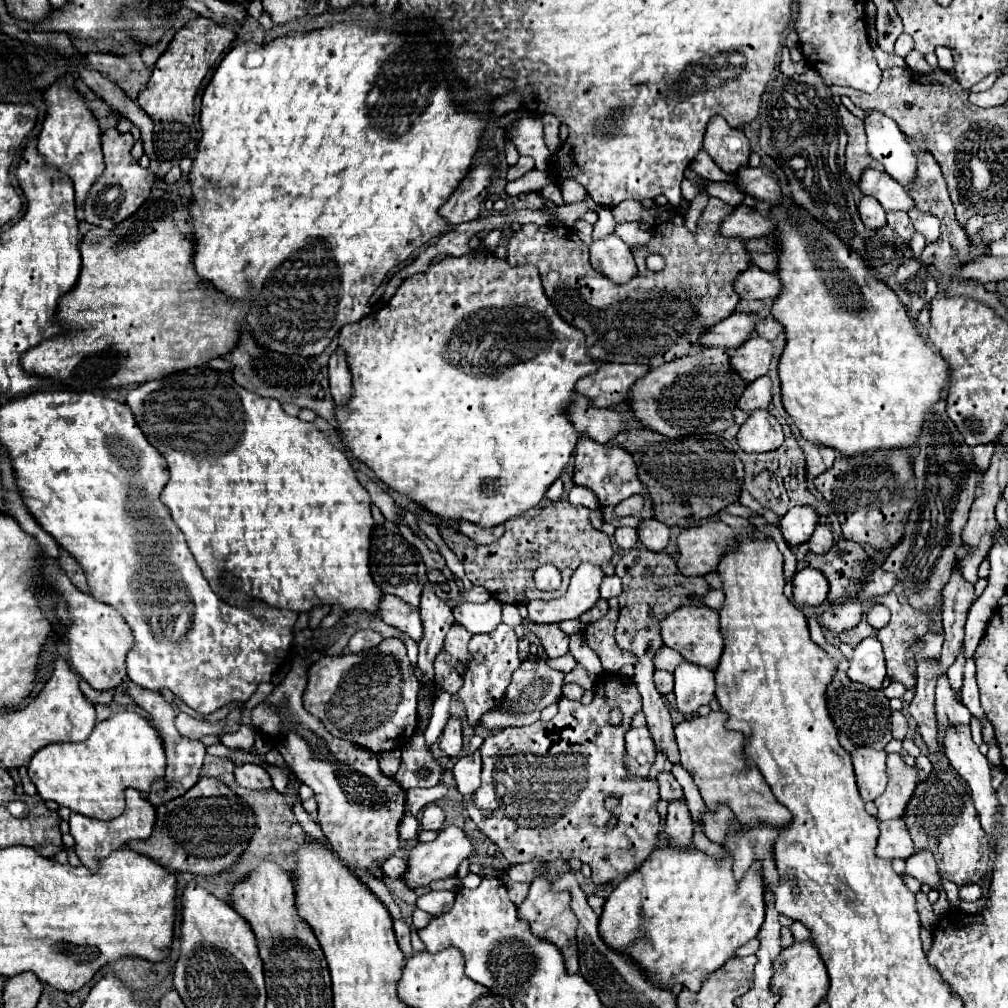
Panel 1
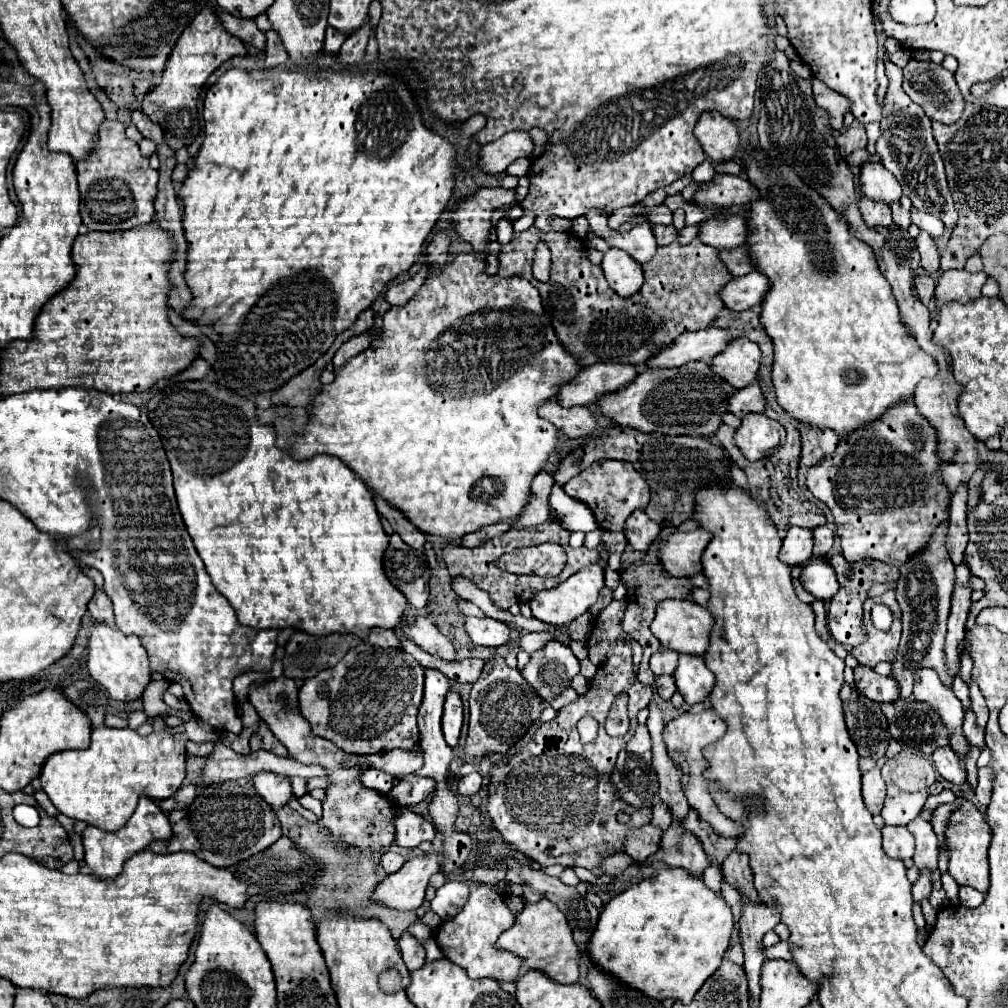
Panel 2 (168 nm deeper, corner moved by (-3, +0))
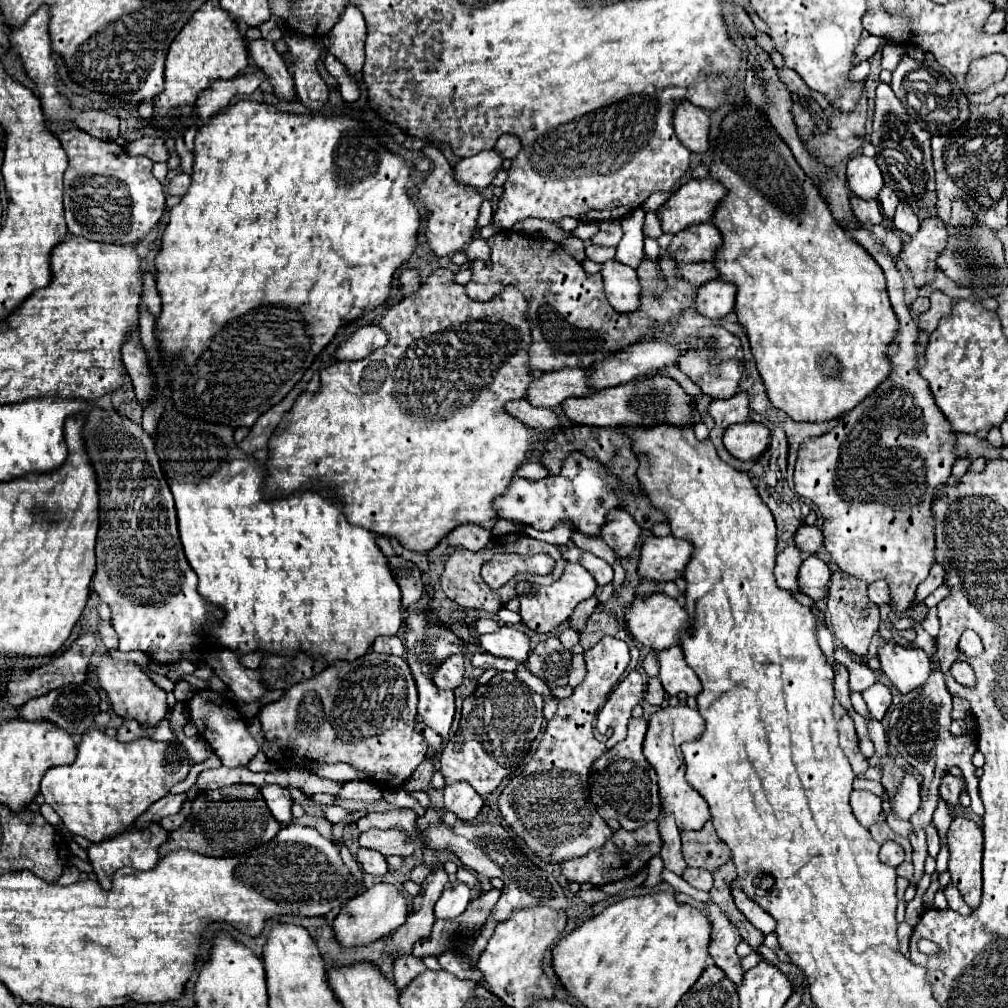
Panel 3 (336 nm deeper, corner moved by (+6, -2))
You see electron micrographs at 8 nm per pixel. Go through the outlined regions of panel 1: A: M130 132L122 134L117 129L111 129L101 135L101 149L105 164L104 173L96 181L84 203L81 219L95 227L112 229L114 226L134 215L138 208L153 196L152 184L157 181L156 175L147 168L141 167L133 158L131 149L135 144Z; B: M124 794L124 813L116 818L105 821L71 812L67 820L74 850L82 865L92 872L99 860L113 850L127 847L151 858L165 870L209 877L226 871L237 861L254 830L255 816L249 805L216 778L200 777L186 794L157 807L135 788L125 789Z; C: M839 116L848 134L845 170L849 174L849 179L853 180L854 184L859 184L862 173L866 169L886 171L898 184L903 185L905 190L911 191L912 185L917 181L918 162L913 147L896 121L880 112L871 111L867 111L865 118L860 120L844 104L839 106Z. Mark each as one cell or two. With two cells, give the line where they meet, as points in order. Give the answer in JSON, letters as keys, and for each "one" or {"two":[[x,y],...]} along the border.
{"A":"one","B":{"two":[[155,807],[154,824],[149,835],[144,838],[130,839],[125,846]]},"C":{"two":[[863,120],[867,152],[885,170]]}}

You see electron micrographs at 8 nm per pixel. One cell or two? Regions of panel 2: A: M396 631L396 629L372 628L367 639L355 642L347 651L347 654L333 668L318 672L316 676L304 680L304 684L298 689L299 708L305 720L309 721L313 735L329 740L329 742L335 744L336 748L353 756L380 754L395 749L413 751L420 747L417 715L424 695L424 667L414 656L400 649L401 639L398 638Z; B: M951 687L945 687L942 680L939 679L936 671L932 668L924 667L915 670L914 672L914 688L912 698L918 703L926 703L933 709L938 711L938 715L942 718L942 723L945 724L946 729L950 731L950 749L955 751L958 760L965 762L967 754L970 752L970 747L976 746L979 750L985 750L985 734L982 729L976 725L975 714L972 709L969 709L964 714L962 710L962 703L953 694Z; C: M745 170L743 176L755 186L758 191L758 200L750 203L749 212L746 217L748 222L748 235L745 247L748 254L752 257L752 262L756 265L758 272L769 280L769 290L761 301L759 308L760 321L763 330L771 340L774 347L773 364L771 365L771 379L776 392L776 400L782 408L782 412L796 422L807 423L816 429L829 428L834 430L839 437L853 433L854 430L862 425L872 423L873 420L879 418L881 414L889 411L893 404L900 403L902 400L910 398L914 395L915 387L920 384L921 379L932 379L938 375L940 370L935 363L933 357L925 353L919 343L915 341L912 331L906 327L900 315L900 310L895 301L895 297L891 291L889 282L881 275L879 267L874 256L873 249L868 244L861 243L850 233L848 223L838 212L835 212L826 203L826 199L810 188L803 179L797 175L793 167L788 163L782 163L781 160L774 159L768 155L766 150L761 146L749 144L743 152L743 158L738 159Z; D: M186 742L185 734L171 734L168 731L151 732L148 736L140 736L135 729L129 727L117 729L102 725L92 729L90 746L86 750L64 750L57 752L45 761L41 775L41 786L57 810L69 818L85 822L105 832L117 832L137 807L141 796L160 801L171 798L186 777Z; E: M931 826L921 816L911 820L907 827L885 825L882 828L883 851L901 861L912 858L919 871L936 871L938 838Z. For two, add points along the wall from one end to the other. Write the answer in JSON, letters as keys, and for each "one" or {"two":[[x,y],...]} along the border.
{"A":{"two":[[363,641],[382,648],[399,649]]},"B":{"two":[[965,714],[961,727],[964,738],[970,746]]},"C":"one","D":"one","E":{"two":[[906,827],[912,835],[914,843],[912,857]]}}

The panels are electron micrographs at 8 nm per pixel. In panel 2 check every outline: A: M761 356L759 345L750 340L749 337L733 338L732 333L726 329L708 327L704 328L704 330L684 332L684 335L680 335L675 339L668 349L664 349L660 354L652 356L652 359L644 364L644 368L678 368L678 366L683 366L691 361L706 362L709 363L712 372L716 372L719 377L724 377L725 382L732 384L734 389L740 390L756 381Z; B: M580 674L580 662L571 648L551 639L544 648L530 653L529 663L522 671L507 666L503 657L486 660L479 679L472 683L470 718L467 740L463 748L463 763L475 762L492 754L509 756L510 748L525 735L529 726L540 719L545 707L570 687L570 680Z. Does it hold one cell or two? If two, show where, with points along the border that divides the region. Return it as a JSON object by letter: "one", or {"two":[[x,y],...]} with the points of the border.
{"A":{"two":[[733,338],[719,353],[707,362]]},"B":{"two":[[521,671],[520,673],[526,682],[548,703]]}}

